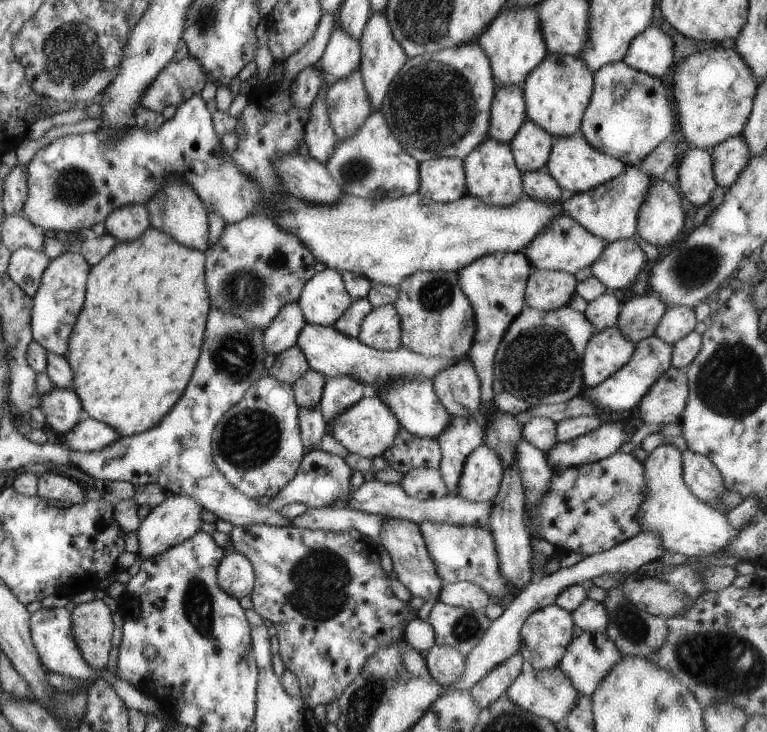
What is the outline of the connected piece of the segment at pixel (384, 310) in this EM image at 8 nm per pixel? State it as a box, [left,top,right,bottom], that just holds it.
[356,304,401,350]

